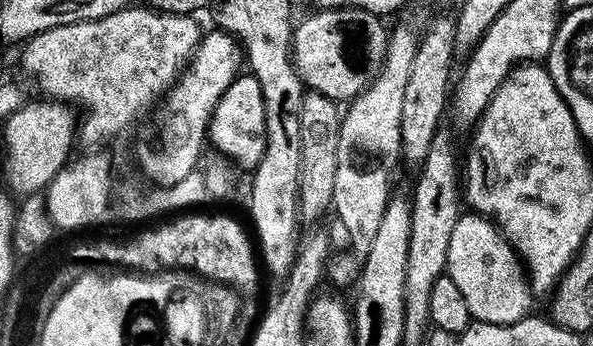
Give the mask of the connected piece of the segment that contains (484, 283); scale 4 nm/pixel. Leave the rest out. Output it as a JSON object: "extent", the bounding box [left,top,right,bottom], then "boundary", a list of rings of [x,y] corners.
{"extent":[445,213,532,326],"boundary":[[[460,213],[457,225],[453,227],[453,237],[449,240],[449,256],[445,273],[451,277],[453,284],[457,284],[461,296],[465,296],[465,304],[469,304],[469,312],[474,321],[508,326],[532,313],[531,283],[519,255],[507,243],[507,237],[495,227],[495,223],[490,218],[484,218],[482,214]]]}

